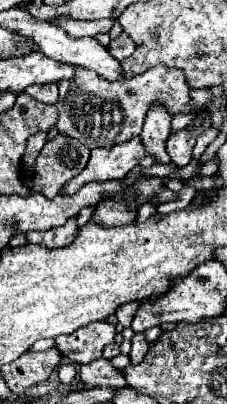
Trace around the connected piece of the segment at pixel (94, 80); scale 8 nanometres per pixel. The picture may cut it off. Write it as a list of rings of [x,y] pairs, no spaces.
[[[75,66],[75,78],[59,82],[59,132],[67,134],[87,148],[111,148],[115,144],[127,142],[133,136],[139,136],[143,130],[143,120],[153,102],[159,102],[167,108],[171,116],[175,114],[199,114],[211,108],[211,102],[199,108],[191,108],[191,88],[187,86],[185,74],[179,68],[155,66],[135,78],[109,82],[95,74],[93,70]]]

